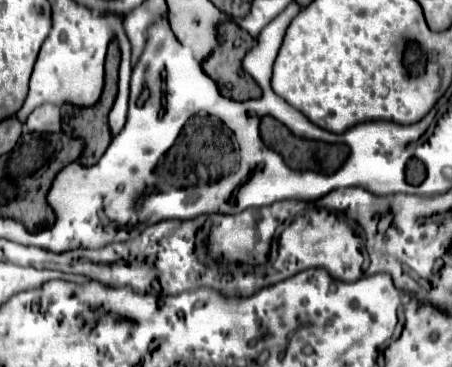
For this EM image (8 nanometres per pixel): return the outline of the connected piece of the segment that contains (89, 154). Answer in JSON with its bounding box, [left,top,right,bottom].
[62,40,120,164]

